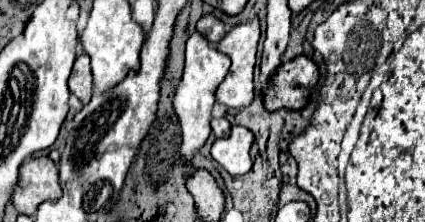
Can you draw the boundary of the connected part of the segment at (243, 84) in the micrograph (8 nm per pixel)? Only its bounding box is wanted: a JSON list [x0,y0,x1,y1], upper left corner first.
[216,19,260,107]

